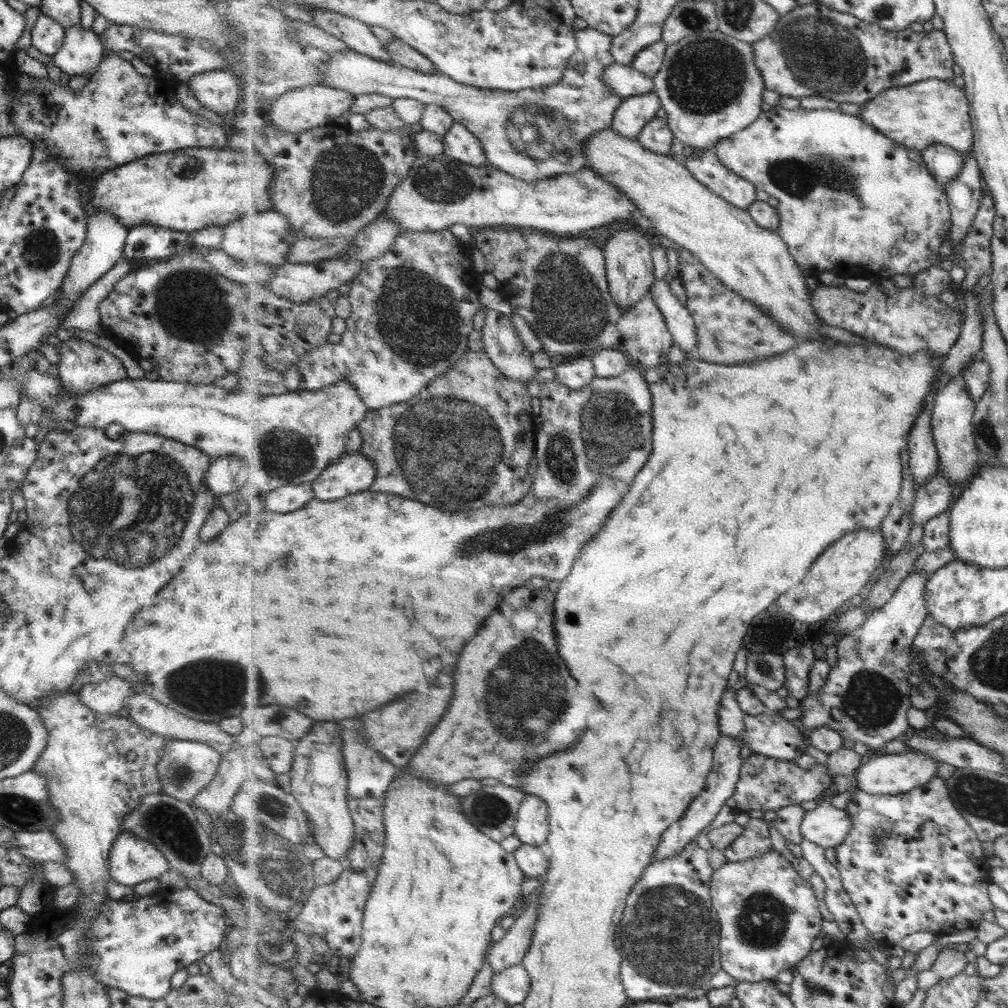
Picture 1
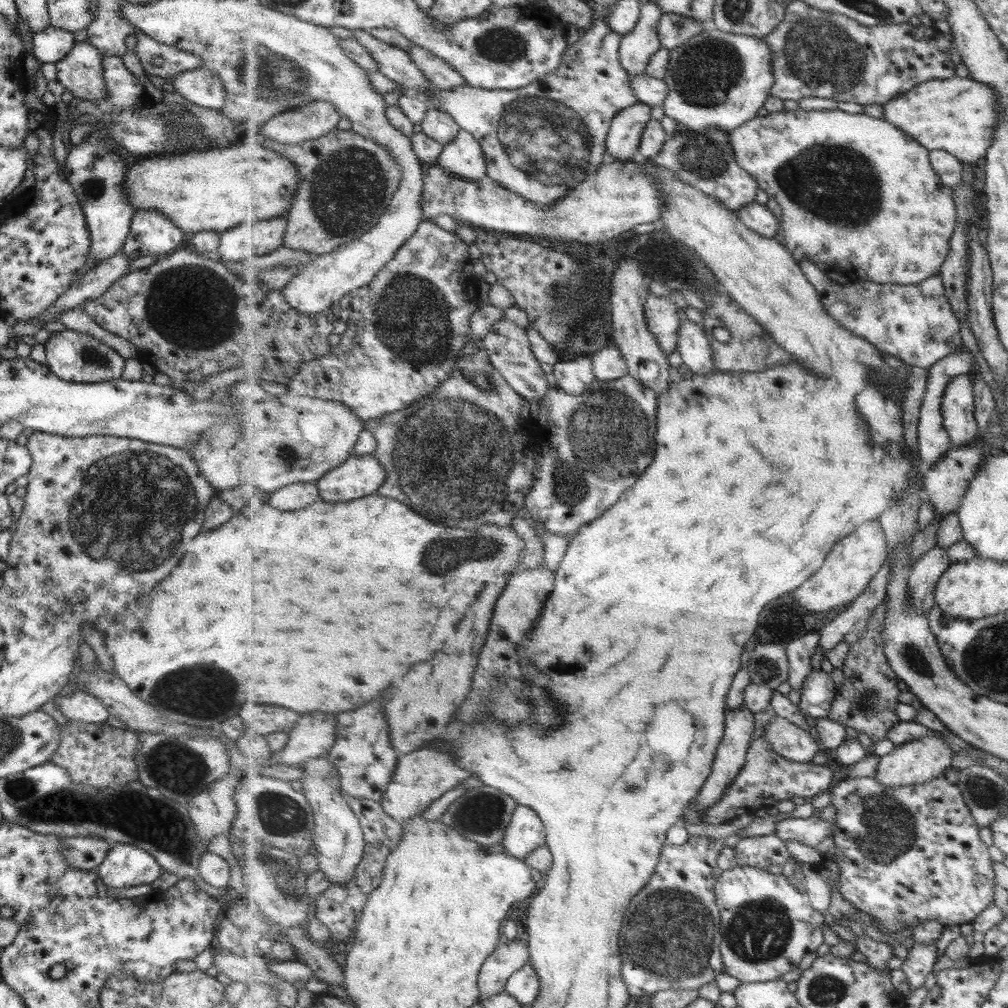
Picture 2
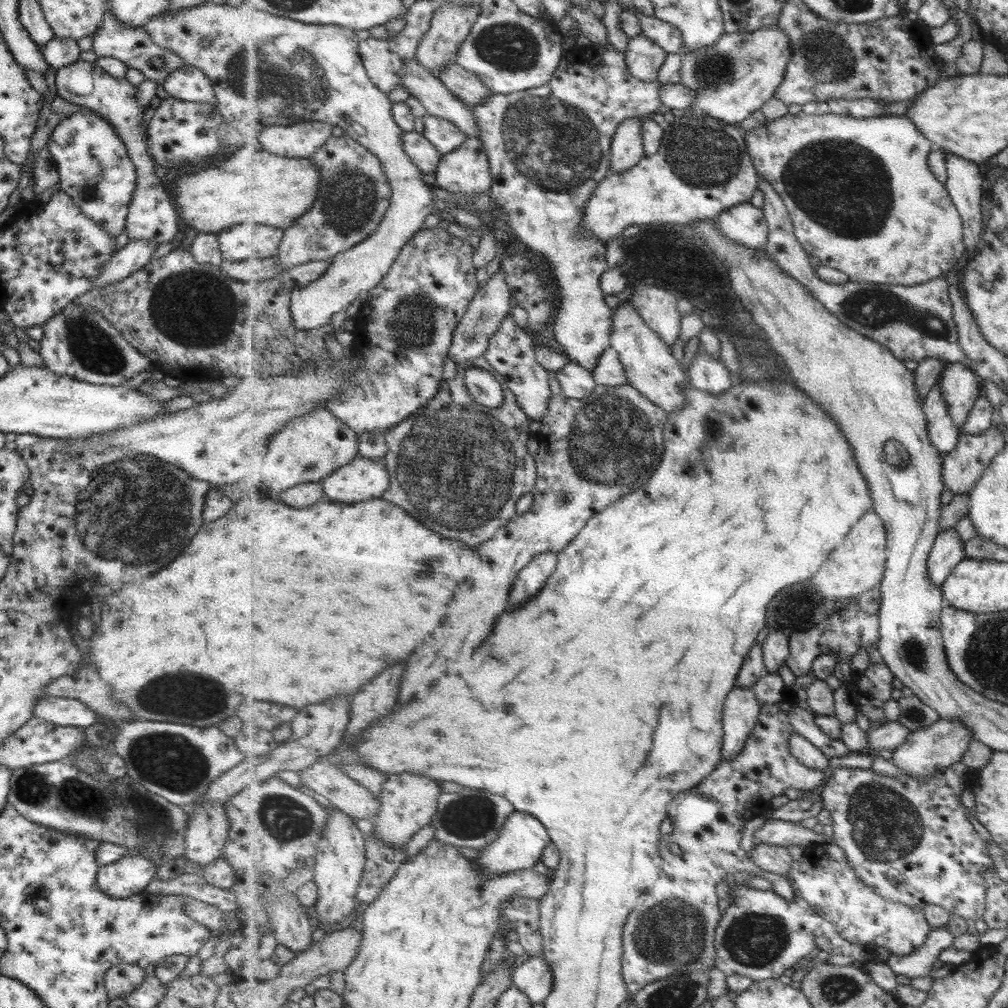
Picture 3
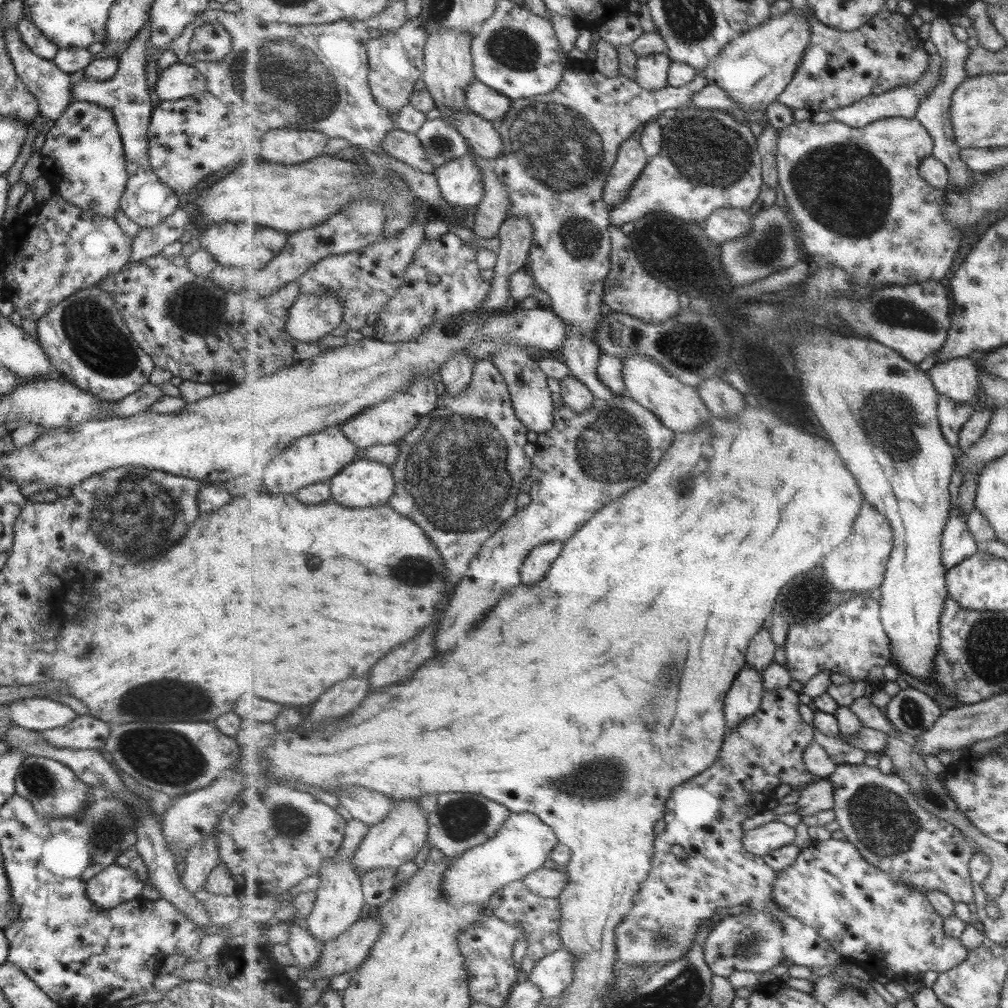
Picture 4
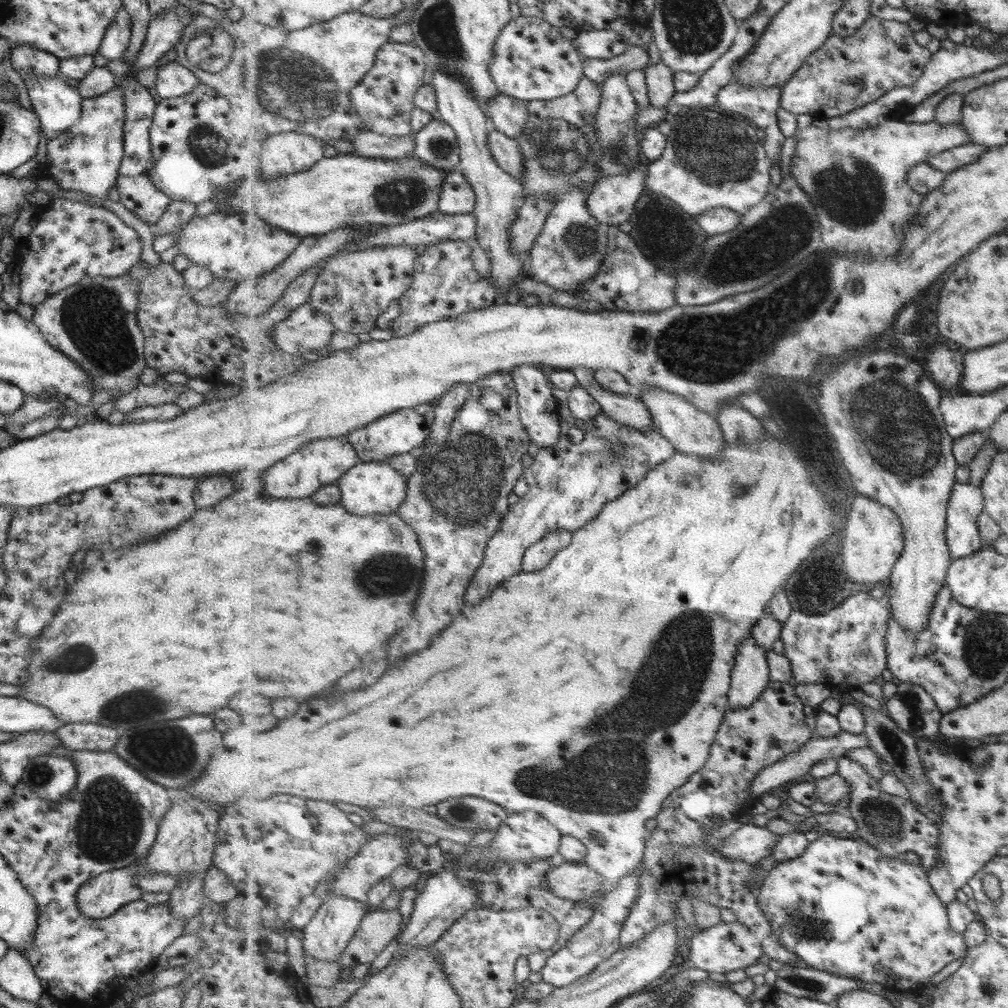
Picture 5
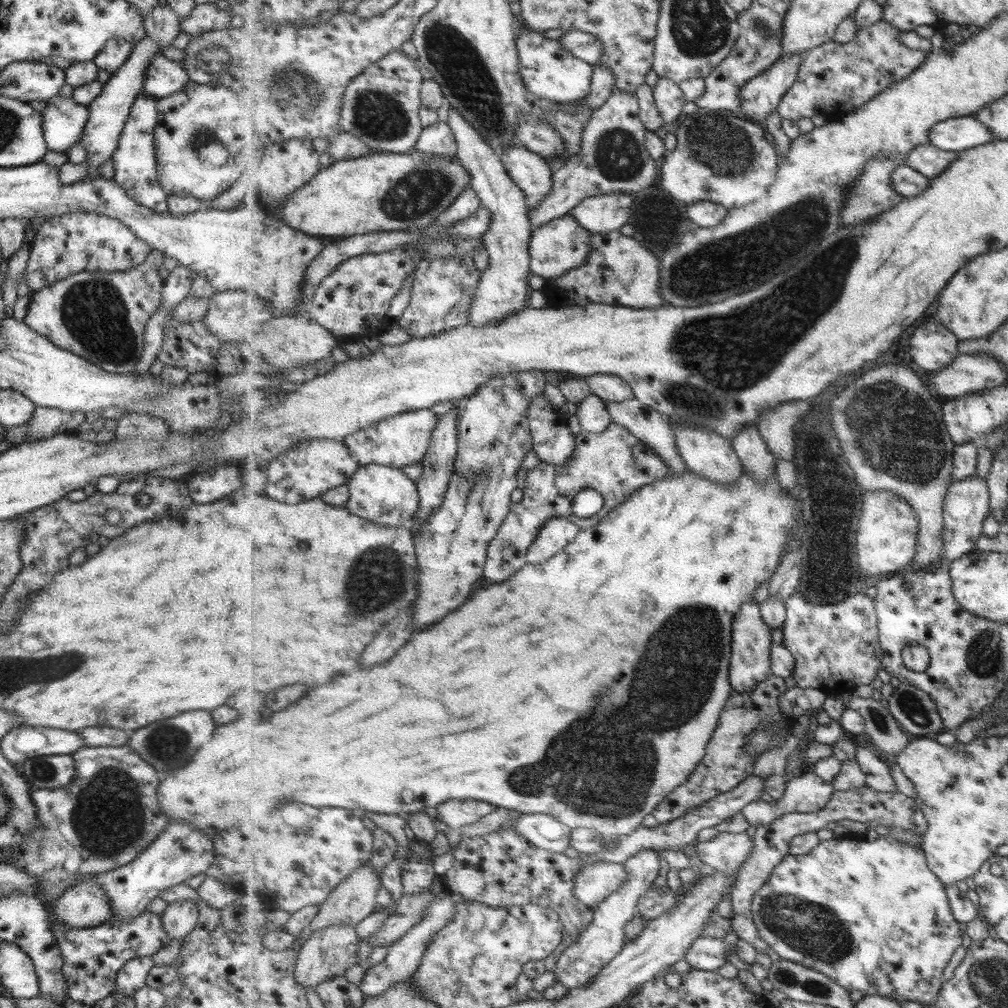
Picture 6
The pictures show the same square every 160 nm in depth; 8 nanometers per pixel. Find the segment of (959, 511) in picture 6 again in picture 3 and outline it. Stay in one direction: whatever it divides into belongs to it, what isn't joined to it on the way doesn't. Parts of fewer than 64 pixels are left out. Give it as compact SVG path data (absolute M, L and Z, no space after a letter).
M955 528L940 531L928 560L933 584L942 588L953 569L965 558L965 542Z

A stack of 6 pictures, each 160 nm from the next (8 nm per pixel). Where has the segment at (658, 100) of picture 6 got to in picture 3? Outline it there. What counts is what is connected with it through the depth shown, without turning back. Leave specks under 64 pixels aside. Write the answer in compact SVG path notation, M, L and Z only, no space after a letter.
M641 32L641 35L629 40L625 61L628 63L628 69L637 78L645 82L655 82L668 53Z

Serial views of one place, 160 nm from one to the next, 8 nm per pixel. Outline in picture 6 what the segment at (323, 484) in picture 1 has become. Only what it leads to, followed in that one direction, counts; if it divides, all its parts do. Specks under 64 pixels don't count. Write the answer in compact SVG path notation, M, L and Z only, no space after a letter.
M361 465L347 483L350 499L347 509L373 523L387 527L401 527L415 518L420 508L420 494L417 484L401 469L382 465Z

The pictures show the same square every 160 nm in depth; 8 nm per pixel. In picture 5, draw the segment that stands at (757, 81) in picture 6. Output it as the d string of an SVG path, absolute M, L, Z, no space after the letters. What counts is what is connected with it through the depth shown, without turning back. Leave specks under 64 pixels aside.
M731 82L721 89L721 92L716 96L717 106L727 112L737 113L741 117L749 117L749 122L752 122L757 128L761 128L766 133L765 148L768 155L773 160L773 163L779 163L781 156L781 148L785 142L785 135L778 123L778 113L780 106L780 93L784 85L772 87L764 86L747 86L738 82Z

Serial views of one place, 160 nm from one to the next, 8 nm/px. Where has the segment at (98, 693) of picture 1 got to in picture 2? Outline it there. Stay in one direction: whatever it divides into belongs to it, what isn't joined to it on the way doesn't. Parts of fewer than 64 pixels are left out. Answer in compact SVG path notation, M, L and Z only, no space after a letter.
M84 690L71 692L64 697L55 697L54 704L61 716L81 723L100 724L105 722L108 710L92 695Z

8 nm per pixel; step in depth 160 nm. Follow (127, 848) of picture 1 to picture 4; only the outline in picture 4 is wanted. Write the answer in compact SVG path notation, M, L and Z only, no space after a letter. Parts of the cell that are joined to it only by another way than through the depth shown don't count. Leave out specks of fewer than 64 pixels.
M115 863L86 881L87 898L103 912L116 909L125 901L140 898L141 888L143 884L133 870Z

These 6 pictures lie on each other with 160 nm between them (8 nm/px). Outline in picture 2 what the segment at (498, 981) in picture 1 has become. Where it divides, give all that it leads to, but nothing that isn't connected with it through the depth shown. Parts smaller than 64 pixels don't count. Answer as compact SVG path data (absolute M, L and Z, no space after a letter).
M527 962L521 971L515 972L505 986L505 993L513 996L521 1005L533 1005L539 997L541 981L531 962Z

